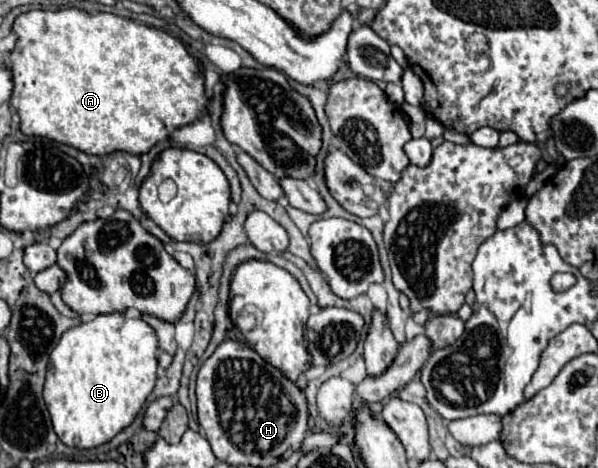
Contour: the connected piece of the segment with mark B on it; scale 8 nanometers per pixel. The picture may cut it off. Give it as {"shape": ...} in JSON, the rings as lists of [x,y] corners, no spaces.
{"shape":[[[128,311],[102,313],[102,315],[96,315],[92,321],[66,329],[58,345],[50,353],[46,383],[44,383],[44,401],[50,411],[56,435],[68,447],[90,449],[110,441],[118,431],[122,431],[134,421],[146,397],[154,389],[156,367],[158,367],[156,333],[144,319],[140,317],[130,319],[124,313]]]}

